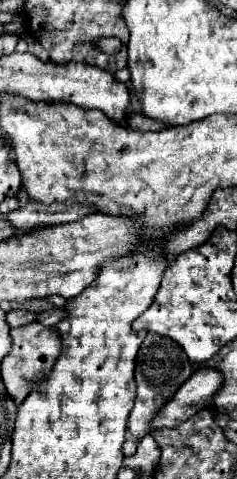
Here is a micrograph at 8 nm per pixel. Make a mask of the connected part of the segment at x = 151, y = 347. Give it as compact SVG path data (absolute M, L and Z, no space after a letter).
M148 333L140 351L138 351L138 359L136 359L136 385L138 385L138 395L134 401L134 409L128 417L128 429L134 437L142 439L144 435L150 433L148 429L148 421L152 421L152 413L158 413L164 407L166 397L172 397L172 393L176 393L176 389L180 389L180 385L194 373L192 363L188 359L188 355L184 353L184 349L172 341L170 337L158 335L158 333Z

